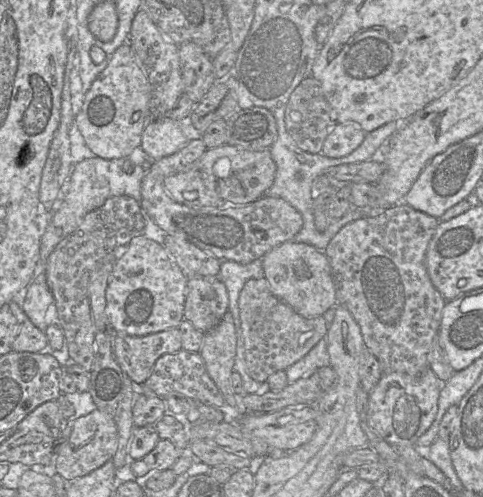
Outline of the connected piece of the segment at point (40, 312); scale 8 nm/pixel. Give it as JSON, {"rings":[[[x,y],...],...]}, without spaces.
{"rings":[[[40,273],[30,281],[21,308],[35,326],[45,331],[47,327],[45,314],[51,304],[54,304],[54,297],[47,284],[45,273]]]}

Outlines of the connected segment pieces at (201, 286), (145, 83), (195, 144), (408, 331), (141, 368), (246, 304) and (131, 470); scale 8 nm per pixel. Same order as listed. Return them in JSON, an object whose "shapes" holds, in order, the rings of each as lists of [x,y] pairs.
{"shapes":[[[[219,277],[189,278],[186,288],[184,319],[206,333],[228,311],[228,291]]],[[[123,43],[85,93],[83,106],[74,118],[95,156],[104,159],[128,157],[141,145],[143,130],[153,120],[149,112],[150,95],[151,85],[146,74],[129,43]]],[[[191,139],[179,151],[154,160],[141,182],[141,205],[146,214],[167,234],[180,237],[218,259],[242,264],[262,258],[267,252],[294,237],[303,226],[301,213],[290,203],[274,196],[225,207],[191,207],[175,201],[164,187],[165,179],[184,171],[207,150],[203,140]]],[[[399,203],[376,216],[366,216],[344,226],[325,249],[337,303],[346,307],[360,326],[365,346],[378,359],[383,374],[417,375],[429,367],[429,352],[434,338],[438,336],[442,311],[447,302],[434,287],[425,266],[426,252],[439,223],[440,219]]],[[[179,328],[144,336],[131,336],[112,331],[111,344],[115,359],[122,370],[136,387],[141,387],[150,377],[158,358],[182,349],[182,337]]],[[[265,277],[249,279],[244,284],[238,305],[247,371],[259,383],[279,370],[286,371],[325,338],[328,331],[329,324],[323,316],[306,318],[296,312],[272,292]]],[[[159,439],[156,446],[150,453],[139,460],[130,461],[130,464],[128,465],[128,473],[133,478],[145,478],[155,471],[171,469],[183,452],[188,452],[188,450],[181,451],[177,449],[169,440]]]]}

